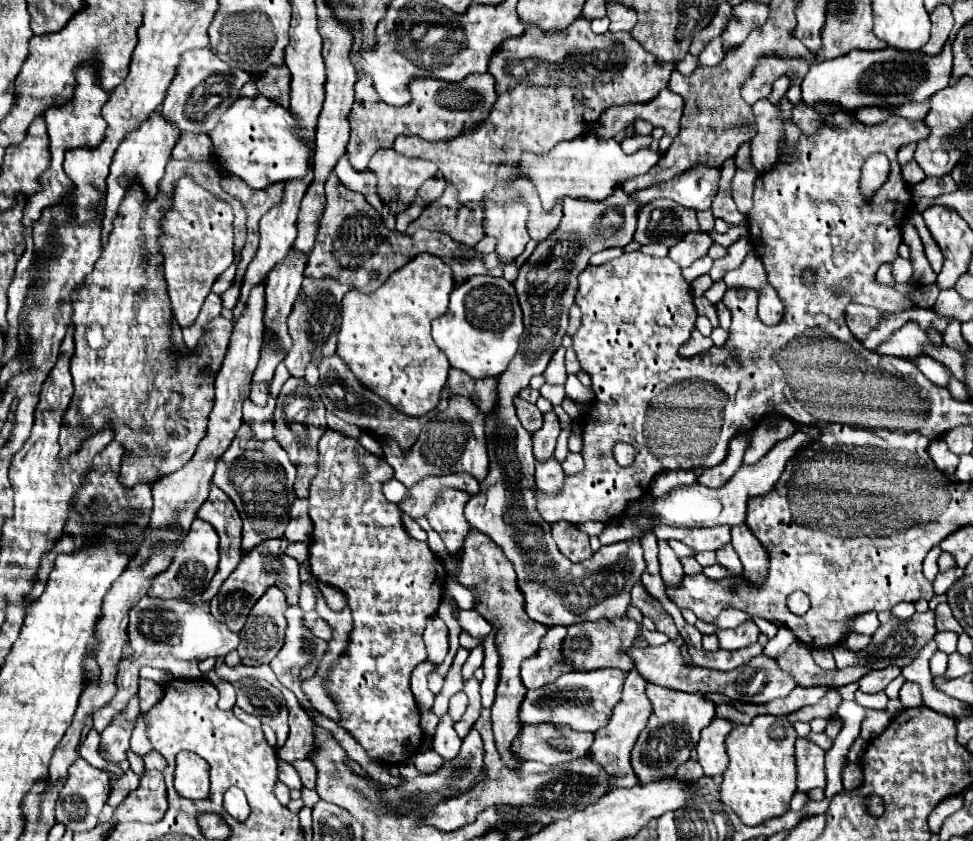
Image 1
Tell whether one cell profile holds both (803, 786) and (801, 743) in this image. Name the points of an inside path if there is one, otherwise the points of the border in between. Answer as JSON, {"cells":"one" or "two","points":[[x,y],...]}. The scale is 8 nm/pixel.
{"cells":"one","points":[[804,765]]}

